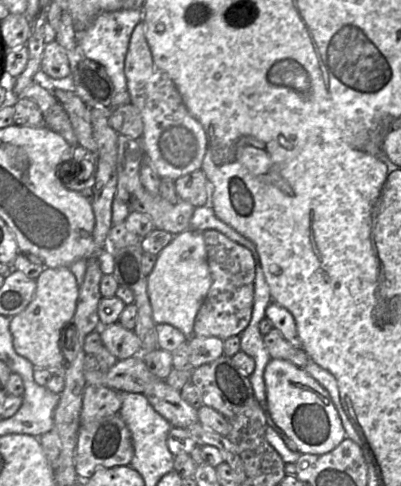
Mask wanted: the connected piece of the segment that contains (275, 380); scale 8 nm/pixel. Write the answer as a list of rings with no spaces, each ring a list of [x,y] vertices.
[[[271,359],[264,370],[264,382],[271,418],[295,444],[297,452],[323,455],[345,439],[345,429],[329,393],[303,368],[285,360]]]

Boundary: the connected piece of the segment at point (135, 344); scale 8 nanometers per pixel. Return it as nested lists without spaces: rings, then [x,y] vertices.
[[[119,322],[101,326],[97,330],[102,343],[118,361],[141,355],[141,342],[133,330],[124,328]]]

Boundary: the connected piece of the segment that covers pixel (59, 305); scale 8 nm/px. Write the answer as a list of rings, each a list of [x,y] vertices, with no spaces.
[[[68,267],[45,268],[35,281],[36,290],[32,301],[10,320],[13,347],[17,354],[30,361],[36,369],[55,372],[62,364],[61,332],[74,317],[80,287]]]

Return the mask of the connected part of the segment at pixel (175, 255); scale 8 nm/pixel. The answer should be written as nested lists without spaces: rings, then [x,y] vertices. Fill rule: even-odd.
[[[188,230],[175,235],[171,243],[157,256],[156,265],[148,276],[148,296],[156,324],[171,324],[189,340],[194,336],[195,318],[212,284],[203,231]]]

